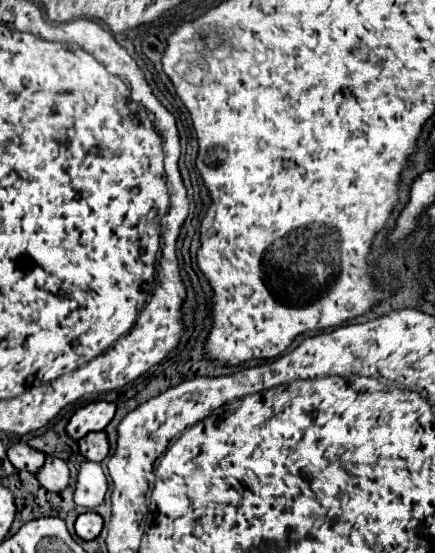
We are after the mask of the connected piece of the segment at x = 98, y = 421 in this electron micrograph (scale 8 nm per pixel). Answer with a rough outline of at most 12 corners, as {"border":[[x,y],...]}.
{"border":[[90,402],[68,424],[70,438],[104,430],[116,412],[114,402]]}

